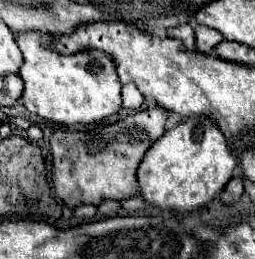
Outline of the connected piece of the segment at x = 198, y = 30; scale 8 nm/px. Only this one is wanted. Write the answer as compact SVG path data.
M197 25L195 27L195 43L197 43L197 51L201 53L207 53L207 51L213 51L219 43L223 41L223 35L211 27L203 27L203 25Z

